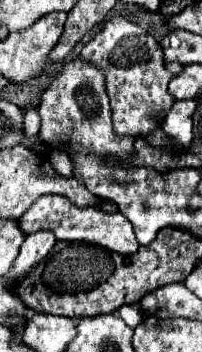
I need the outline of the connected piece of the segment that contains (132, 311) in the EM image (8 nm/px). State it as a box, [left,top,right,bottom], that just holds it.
[119,305,141,329]

